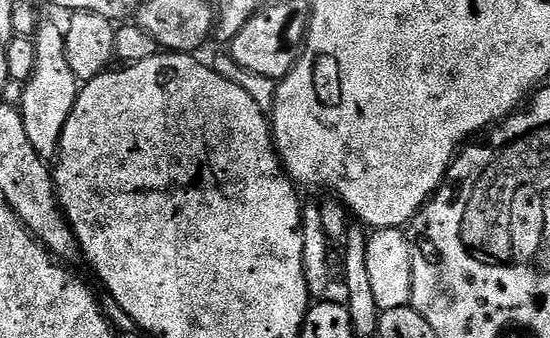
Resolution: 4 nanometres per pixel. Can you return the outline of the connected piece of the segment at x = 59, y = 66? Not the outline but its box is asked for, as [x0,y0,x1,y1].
[17,20,81,159]

